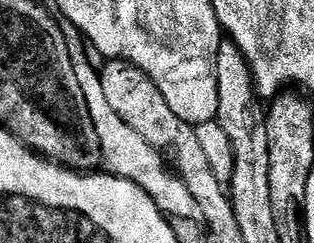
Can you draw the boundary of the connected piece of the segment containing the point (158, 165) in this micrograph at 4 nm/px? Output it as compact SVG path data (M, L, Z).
M65 20L60 23L60 26L69 47L73 72L77 75L77 84L81 87L81 92L83 92L85 102L89 107L90 119L93 120L94 130L97 132L103 158L101 164L104 171L137 184L157 204L158 210L170 219L191 219L203 224L204 217L202 209L198 207L197 200L190 195L182 178L170 172L168 167L165 169L162 153L142 139L137 132L133 131L133 128L129 128L121 120L121 116L117 115L117 112L113 112L101 85L100 71L96 66L94 68L87 54L88 47L83 35L72 22Z

